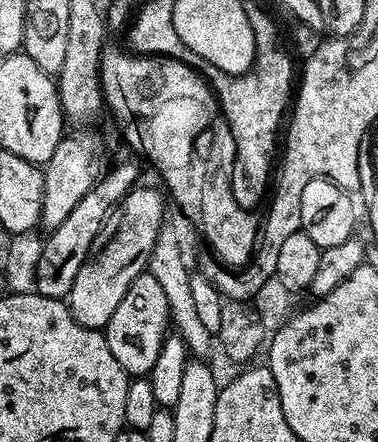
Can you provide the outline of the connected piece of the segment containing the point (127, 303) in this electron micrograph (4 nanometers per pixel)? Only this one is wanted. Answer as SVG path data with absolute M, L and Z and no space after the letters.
M146 270L141 273L139 278L135 278L135 282L131 282L127 294L123 294L123 302L119 302L115 314L111 314L111 318L106 322L103 331L107 338L107 346L111 346L111 354L115 354L115 362L119 362L119 366L123 366L123 370L130 377L141 378L155 366L155 358L159 358L159 350L163 346L170 328L167 295L163 294L158 279L153 278L149 271Z

